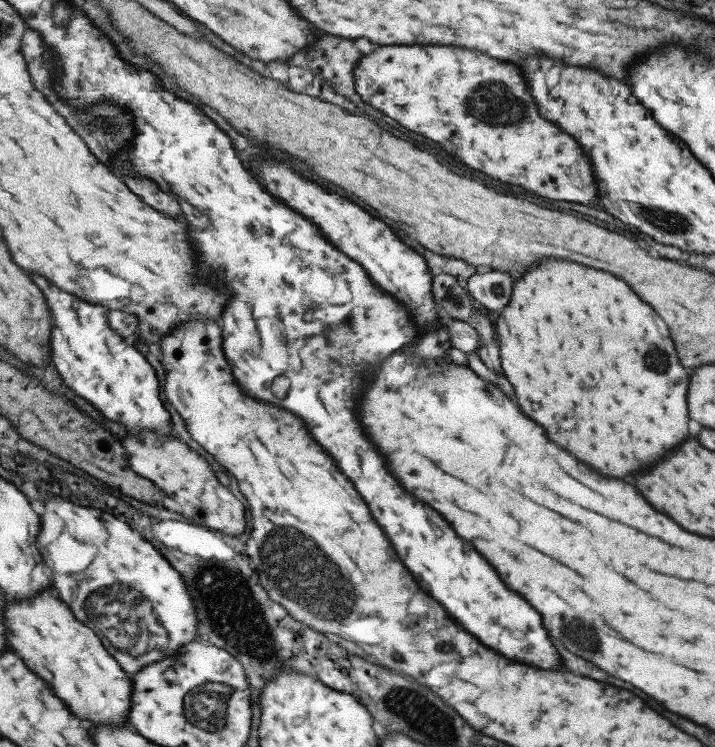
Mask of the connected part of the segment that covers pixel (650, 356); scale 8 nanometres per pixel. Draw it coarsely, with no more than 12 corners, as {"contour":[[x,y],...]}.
{"contour":[[543,260],[495,321],[504,374],[607,476],[687,436],[665,322]]}

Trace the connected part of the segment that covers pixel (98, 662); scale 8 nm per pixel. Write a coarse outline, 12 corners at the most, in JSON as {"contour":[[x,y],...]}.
{"contour":[[54,589],[7,600],[9,646],[92,728],[132,676]]}

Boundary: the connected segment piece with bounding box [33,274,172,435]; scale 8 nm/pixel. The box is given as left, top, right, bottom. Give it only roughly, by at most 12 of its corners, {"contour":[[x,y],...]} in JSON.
{"contour":[[39,274],[67,386],[129,435],[169,435],[157,372],[111,310]]}

